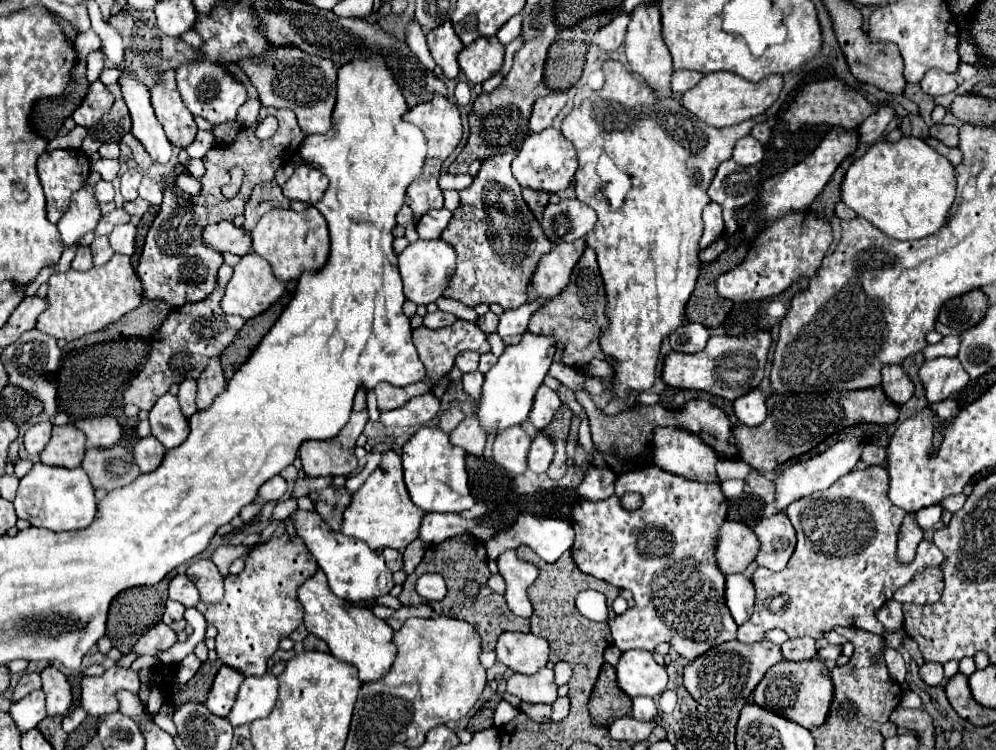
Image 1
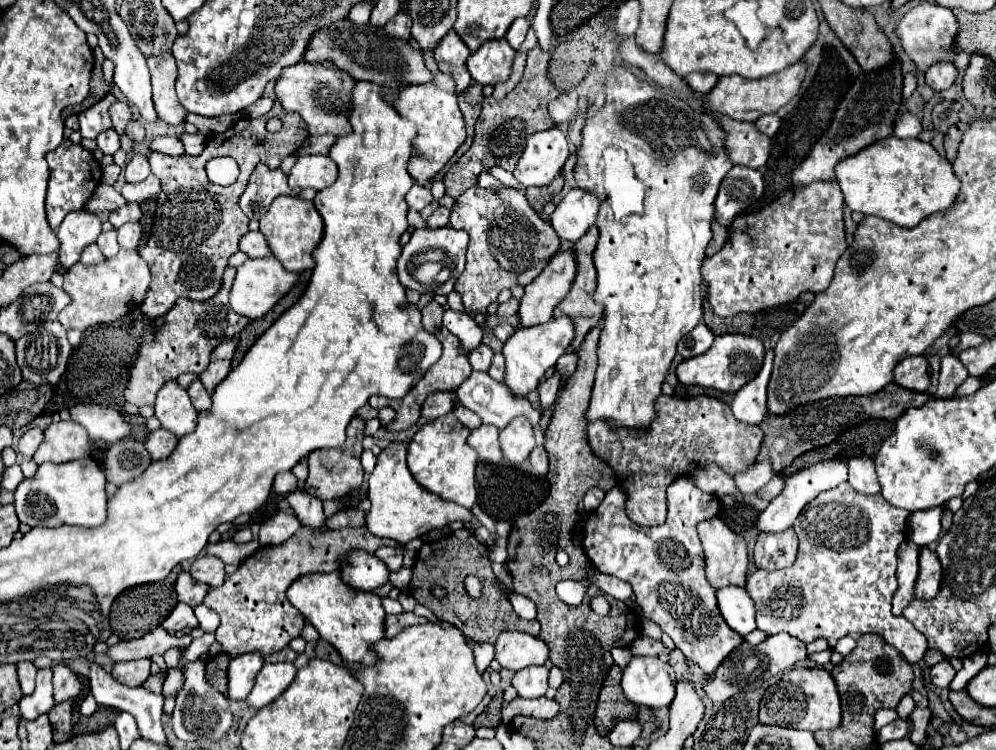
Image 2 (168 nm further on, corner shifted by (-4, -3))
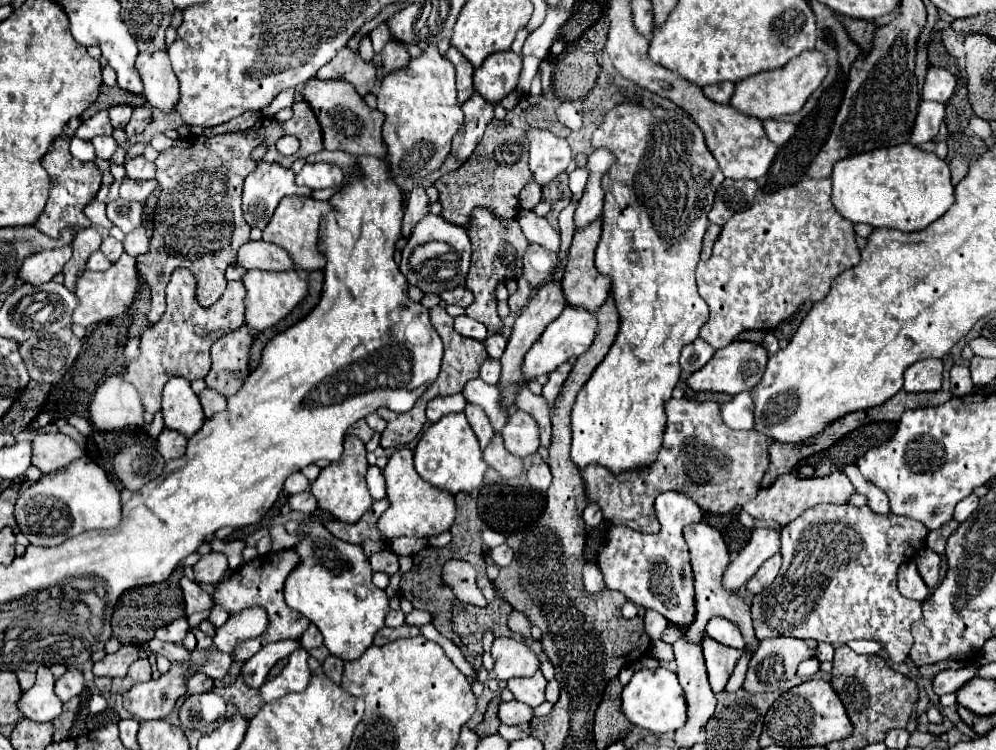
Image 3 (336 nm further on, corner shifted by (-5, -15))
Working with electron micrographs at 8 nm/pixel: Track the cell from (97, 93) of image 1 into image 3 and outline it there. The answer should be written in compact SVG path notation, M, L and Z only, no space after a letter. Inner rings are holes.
M108 110L98 111L90 119L82 121L82 125L76 129L76 137L84 139L84 141L90 141L94 135L112 135Z

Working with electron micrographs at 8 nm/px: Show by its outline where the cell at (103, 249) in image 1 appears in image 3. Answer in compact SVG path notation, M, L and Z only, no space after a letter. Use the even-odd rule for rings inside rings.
M108 237L108 239L104 239L100 251L102 251L110 261L118 261L120 255L122 255L122 251L124 251L124 247L122 247L122 243L116 241L114 237Z

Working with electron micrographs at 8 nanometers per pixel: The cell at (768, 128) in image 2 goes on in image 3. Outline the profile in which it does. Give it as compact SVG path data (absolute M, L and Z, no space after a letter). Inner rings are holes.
M766 119L764 129L770 141L776 145L784 145L796 131L796 125L792 121L776 121L776 119Z

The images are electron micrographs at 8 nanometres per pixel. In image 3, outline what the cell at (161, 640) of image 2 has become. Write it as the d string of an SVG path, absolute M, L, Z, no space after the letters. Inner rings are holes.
M122 645L116 653L106 655L102 661L96 661L92 667L92 673L96 677L124 677L128 673L128 667L138 659L138 647L134 645Z

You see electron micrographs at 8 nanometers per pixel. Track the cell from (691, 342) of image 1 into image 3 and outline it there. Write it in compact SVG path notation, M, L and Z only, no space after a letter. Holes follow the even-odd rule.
M696 339L692 343L688 343L684 349L682 349L682 355L680 355L680 367L686 371L686 373L694 373L698 369L702 369L714 355L714 349L704 341L704 339Z

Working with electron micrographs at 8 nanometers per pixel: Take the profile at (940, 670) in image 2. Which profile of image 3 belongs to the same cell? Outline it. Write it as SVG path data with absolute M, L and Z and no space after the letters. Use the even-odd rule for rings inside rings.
M964 667L958 671L942 671L934 677L934 693L936 695L946 695L946 693L956 693L966 681L976 677L978 667Z

